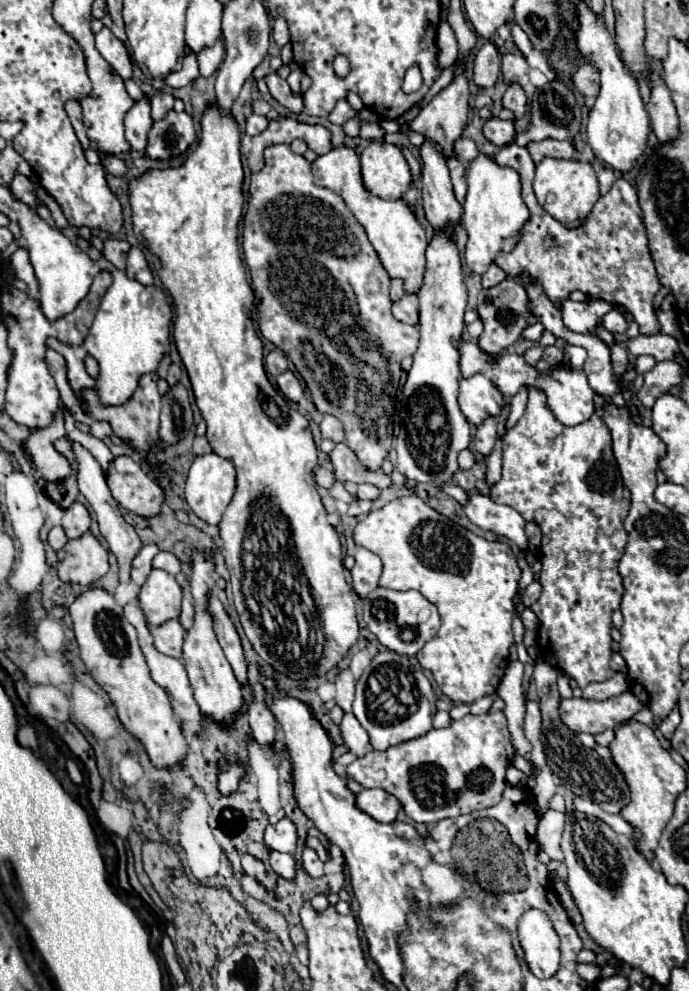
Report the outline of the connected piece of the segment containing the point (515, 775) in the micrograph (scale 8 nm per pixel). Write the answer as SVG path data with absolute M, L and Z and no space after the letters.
M509 765L506 771L507 783L512 786L526 786L528 776L523 772L519 771L513 765Z

